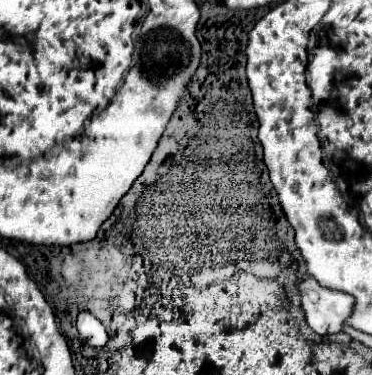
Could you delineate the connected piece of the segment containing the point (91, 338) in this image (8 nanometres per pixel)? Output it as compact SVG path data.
M81 311L79 313L77 331L91 347L97 347L97 349L105 347L107 341L109 341L109 335L107 335L103 323L97 317L93 317L89 311Z

